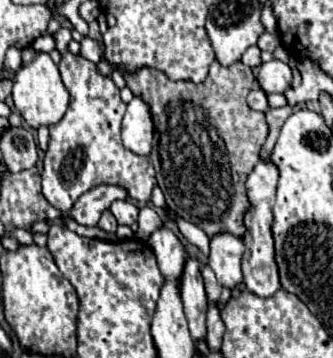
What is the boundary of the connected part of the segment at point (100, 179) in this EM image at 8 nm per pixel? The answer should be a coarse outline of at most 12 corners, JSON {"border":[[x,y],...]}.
{"border":[[53,33],[71,95],[49,127],[43,195],[71,209],[95,185],[145,203],[151,157],[121,143],[111,77]]}

